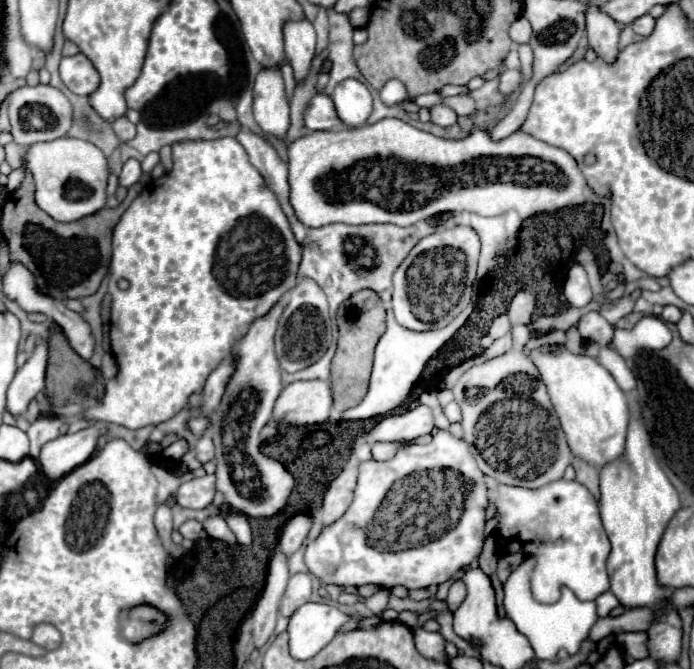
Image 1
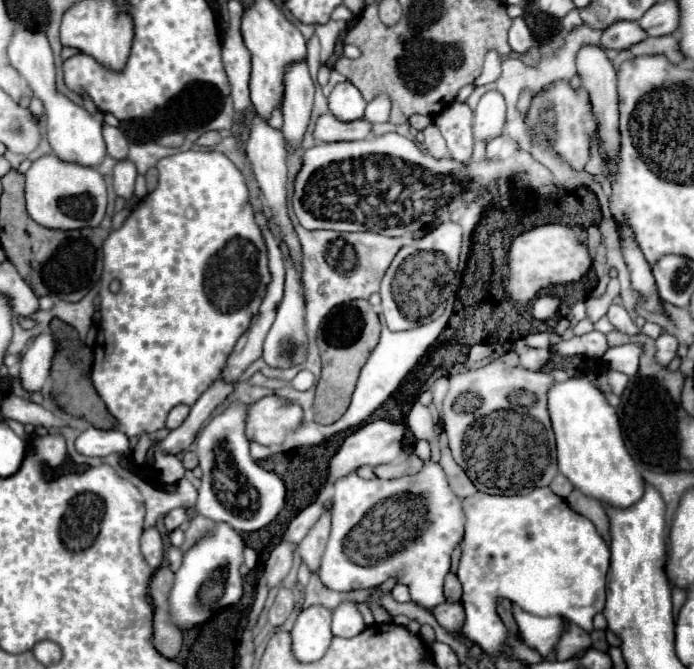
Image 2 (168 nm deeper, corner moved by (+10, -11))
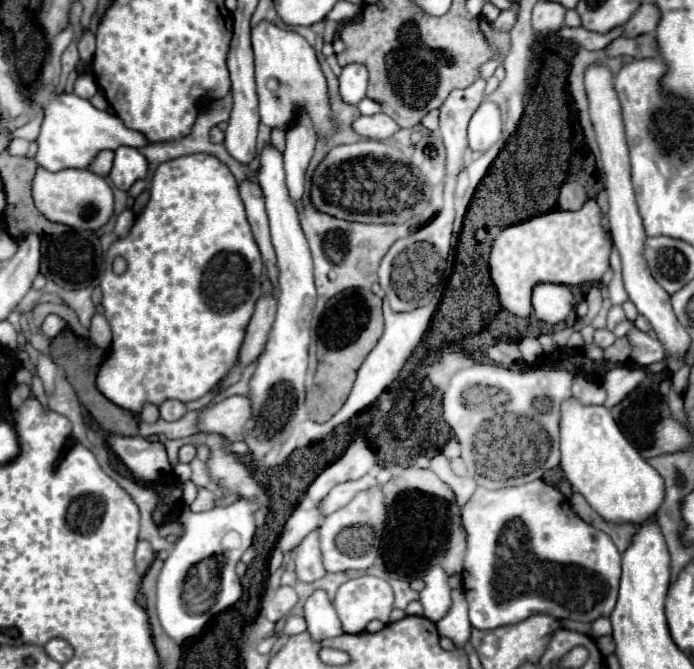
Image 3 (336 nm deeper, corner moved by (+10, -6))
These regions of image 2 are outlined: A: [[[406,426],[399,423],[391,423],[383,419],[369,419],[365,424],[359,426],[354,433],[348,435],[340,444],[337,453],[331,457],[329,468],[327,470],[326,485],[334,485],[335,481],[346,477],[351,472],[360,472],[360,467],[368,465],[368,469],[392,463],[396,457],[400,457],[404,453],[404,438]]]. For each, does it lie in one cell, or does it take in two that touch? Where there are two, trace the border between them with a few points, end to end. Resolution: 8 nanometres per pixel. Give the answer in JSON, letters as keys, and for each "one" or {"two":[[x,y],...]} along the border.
{"A":"one"}

